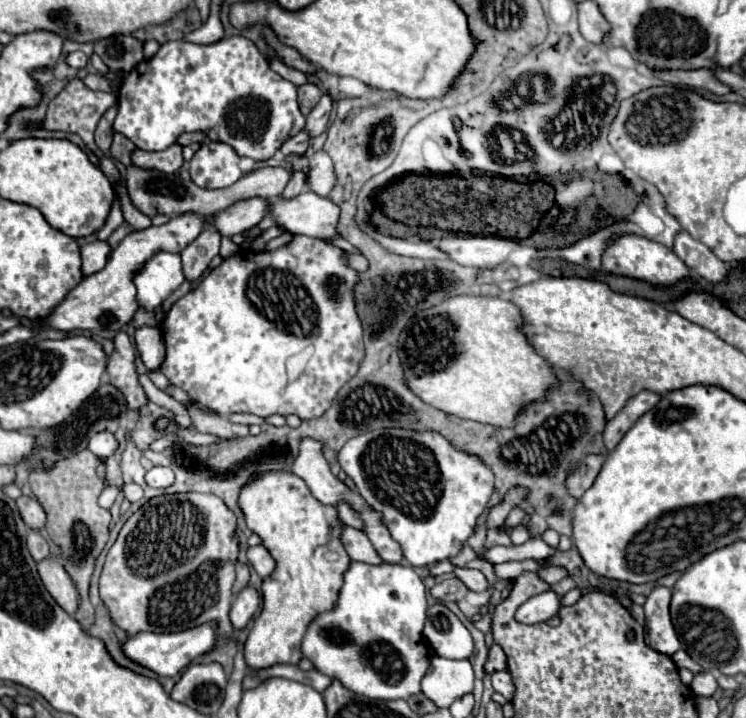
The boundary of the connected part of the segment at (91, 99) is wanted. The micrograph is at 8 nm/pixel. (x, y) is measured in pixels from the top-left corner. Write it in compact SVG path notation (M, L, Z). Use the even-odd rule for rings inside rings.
M73 79L73 81L69 81L67 87L51 101L49 113L47 113L47 119L45 119L43 127L45 127L45 129L51 129L51 131L77 133L77 135L83 139L85 147L99 159L99 169L105 173L105 177L111 181L111 185L113 185L113 187L121 187L121 185L123 185L123 179L121 179L121 173L119 173L117 165L115 165L113 159L111 159L107 153L103 153L103 151L95 145L95 141L93 141L93 131L95 131L95 127L97 127L101 115L103 115L109 107L113 107L113 105L115 105L115 95L113 95L113 93L91 91L91 89L87 89L87 87L83 85L81 79Z

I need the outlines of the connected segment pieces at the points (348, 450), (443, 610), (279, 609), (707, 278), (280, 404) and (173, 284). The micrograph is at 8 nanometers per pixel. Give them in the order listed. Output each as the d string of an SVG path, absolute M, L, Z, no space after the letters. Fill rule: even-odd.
M383 429L383 431L369 431L369 433L363 433L351 441L345 443L345 447L339 451L339 465L341 469L355 481L357 485L357 491L367 499L367 503L371 503L377 511L383 513L383 521L387 523L389 527L389 533L391 537L401 543L403 547L403 555L405 559L409 561L409 565L413 567L427 567L427 565L435 565L437 561L443 561L443 559L451 559L455 555L461 553L463 545L467 543L467 539L475 533L475 525L477 525L477 519L483 515L483 511L487 509L487 503L493 495L493 473L491 469L485 465L485 463L479 463L479 459L475 459L473 455L467 455L467 453L461 453L461 451L455 451L447 439L443 439L443 435L435 435L433 431L425 431L425 433L417 433L417 431L403 431L403 429Z
M435 603L427 609L423 637L427 639L431 653L439 657L467 659L473 653L471 633L443 603Z
M271 471L251 479L241 491L239 507L245 513L247 527L263 539L263 545L277 561L273 575L263 581L263 611L253 621L243 645L245 663L255 671L277 663L297 665L301 659L299 643L303 631L307 631L307 623L319 611L331 609L339 583L343 583L343 571L347 571L347 563L351 561L339 543L339 517L343 523L359 529L363 523L359 523L359 517L347 503L339 503L337 509L319 503L307 491L307 483L289 471Z
M679 231L675 235L673 251L691 269L691 273L695 277L701 277L705 283L713 285L713 283L721 283L723 279L727 279L729 265L717 259L713 251L707 249L703 243L691 239L689 233Z
M295 235L293 241L281 249L275 251L241 251L231 255L229 259L223 259L223 263L215 269L211 269L207 273L207 277L203 277L203 281L189 291L185 297L181 297L167 313L167 317L163 319L163 339L165 339L165 361L161 363L161 373L177 387L181 387L193 401L219 411L221 415L231 415L231 413L253 413L253 415L261 415L261 417L269 417L273 413L279 415L289 415L295 413L299 419L313 419L315 415L323 415L323 411L327 411L327 407L331 407L331 399L335 399L339 387L343 387L343 383L347 383L347 379L351 379L351 375L355 375L355 371L359 369L359 363L363 359L363 327L359 323L357 311L355 311L355 297L353 297L353 285L355 285L357 273L353 269L349 269L345 253L339 247L333 247L321 239L307 239L305 235ZM307 347L313 347L313 355L311 355L311 373L299 373L299 377L291 377L287 371L287 359L291 355L297 355L301 351L305 351Z
M157 251L145 265L133 273L137 287L137 305L145 311L155 311L183 283L181 255Z

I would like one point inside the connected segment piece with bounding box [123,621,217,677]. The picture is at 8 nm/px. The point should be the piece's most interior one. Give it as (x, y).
(167, 654)

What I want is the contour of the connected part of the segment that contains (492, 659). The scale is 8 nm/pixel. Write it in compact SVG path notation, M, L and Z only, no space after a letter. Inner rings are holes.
M493 643L491 649L489 649L489 655L487 655L487 661L483 665L483 671L495 673L497 669L505 669L505 667L507 667L507 657L505 657L503 649L497 643Z

